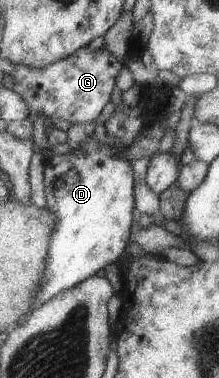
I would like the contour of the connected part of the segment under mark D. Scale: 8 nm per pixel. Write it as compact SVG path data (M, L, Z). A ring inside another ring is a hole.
M150 84L143 90L143 97L137 105L128 107L122 103L107 119L107 135L113 137L115 143L97 143L91 136L78 145L75 153L52 155L45 159L46 209L55 215L57 223L49 237L41 283L39 287L35 285L37 291L29 311L17 321L16 326L29 321L31 313L61 291L79 285L109 263L118 262L125 251L133 227L135 175L131 169L132 161L123 159L119 153L130 148L144 126L151 127L162 118L162 108L167 105L169 97L168 90L156 89Z

